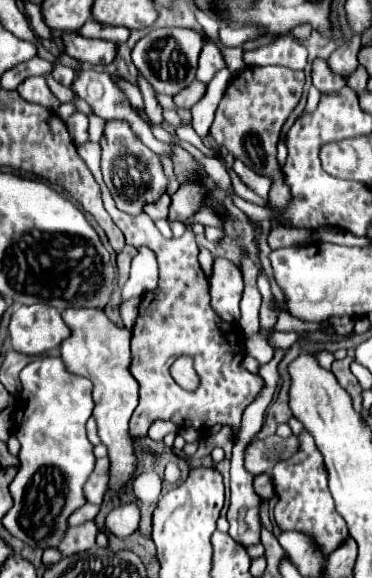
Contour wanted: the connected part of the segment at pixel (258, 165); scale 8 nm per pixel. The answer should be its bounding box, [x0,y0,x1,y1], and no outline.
[211,65,305,209]

